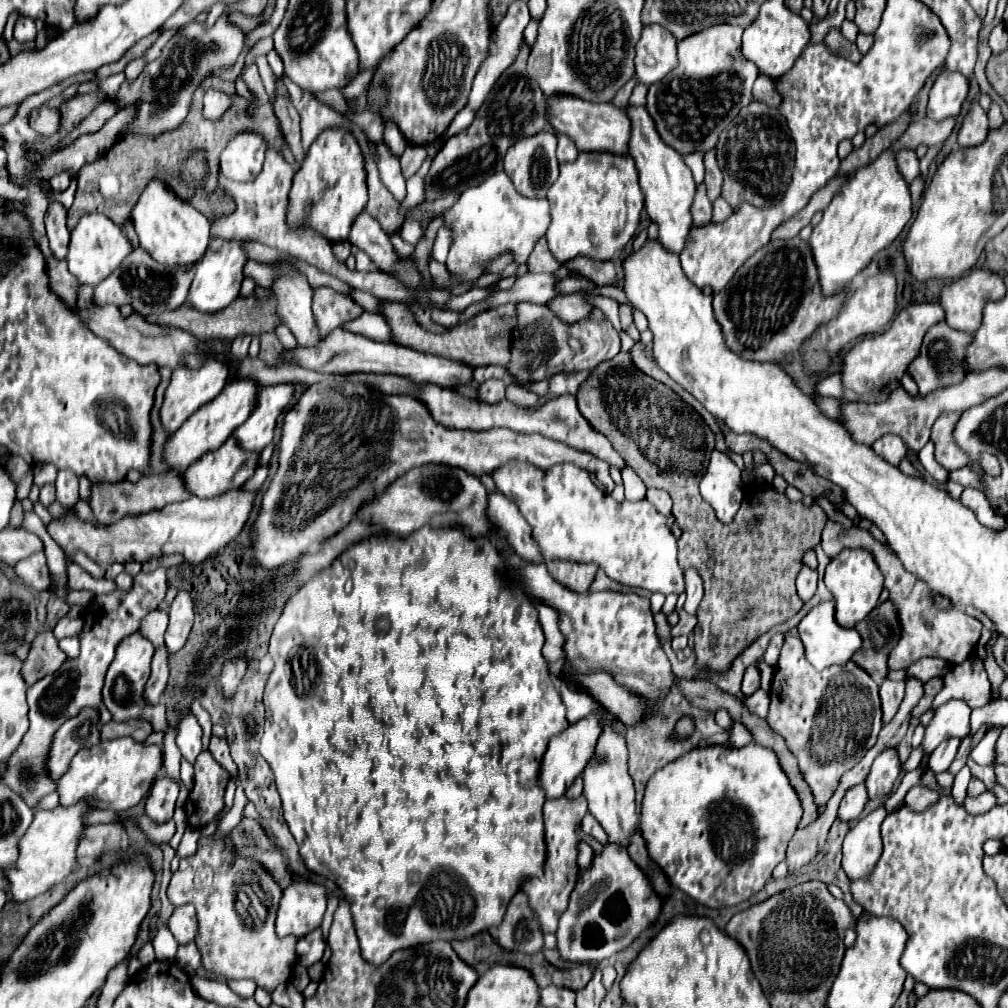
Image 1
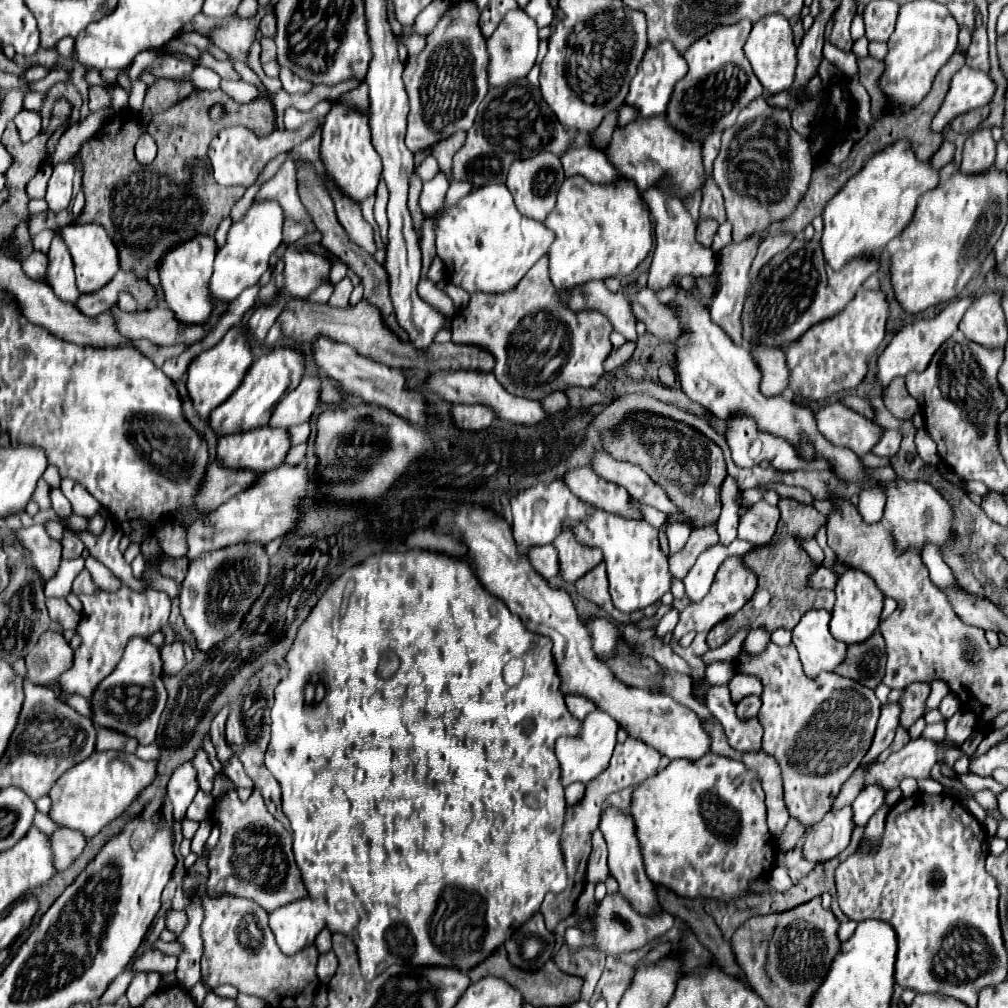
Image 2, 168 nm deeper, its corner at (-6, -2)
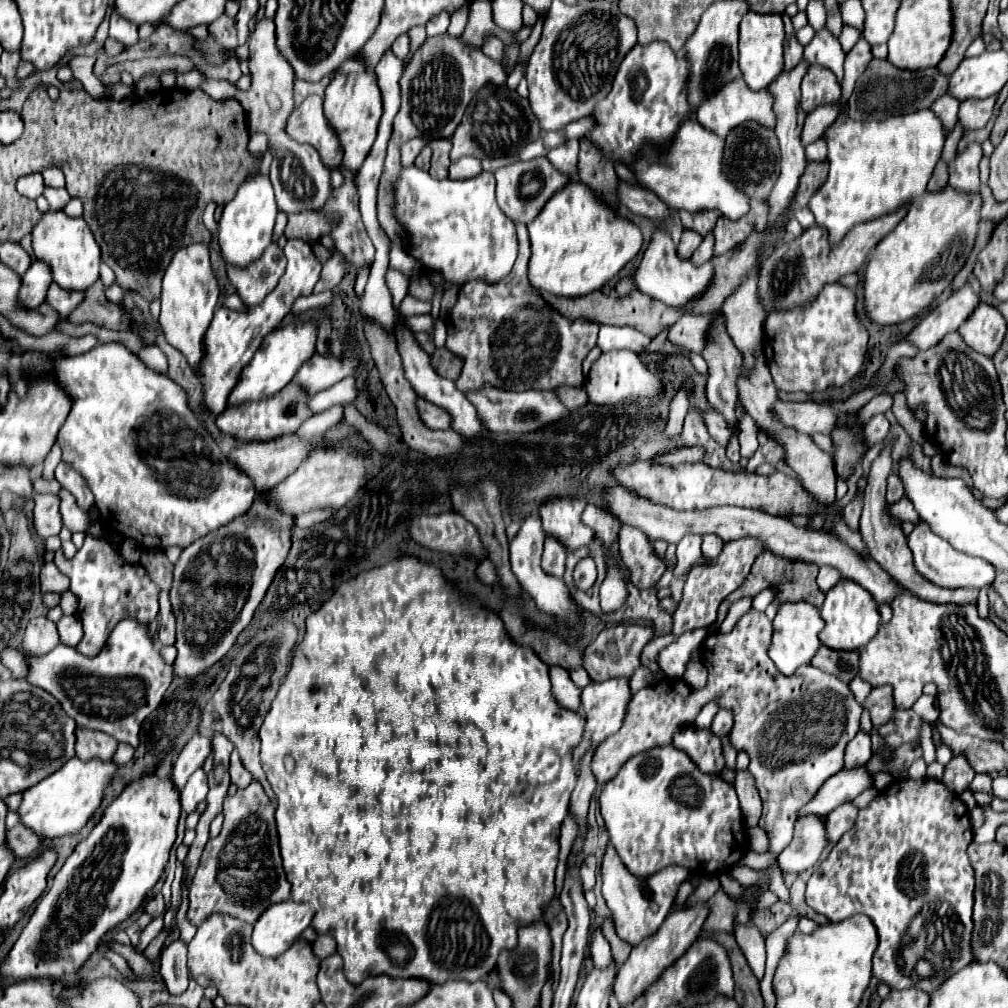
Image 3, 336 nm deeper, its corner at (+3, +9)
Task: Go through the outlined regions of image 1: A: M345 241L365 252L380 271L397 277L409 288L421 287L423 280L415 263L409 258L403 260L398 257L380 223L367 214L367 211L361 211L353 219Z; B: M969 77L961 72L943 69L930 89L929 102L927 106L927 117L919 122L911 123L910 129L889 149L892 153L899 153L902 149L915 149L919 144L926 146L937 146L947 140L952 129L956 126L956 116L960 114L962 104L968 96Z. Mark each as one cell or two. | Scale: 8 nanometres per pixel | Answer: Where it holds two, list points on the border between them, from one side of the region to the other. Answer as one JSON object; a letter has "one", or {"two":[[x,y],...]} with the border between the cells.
{"A":"one","B":{"two":[[927,117],[935,120],[951,116],[955,117]]}}

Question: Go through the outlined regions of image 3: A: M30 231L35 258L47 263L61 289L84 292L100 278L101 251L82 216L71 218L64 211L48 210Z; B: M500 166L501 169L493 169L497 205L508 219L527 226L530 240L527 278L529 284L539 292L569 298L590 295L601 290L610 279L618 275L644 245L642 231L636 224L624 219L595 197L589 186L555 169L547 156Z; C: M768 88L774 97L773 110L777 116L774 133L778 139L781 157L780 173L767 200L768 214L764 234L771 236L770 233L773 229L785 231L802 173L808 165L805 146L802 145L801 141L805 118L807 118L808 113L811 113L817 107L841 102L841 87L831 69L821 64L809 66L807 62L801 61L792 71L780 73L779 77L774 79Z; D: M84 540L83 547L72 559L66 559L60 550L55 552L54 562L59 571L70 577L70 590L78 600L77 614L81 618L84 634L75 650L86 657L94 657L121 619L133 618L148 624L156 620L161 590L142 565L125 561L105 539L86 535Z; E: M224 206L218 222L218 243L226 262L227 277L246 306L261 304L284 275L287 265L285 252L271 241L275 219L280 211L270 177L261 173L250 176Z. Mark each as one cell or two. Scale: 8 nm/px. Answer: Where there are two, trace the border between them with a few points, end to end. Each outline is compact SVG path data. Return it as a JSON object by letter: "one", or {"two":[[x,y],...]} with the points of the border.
{"A":"one","B":{"two":[[573,180],[556,192],[525,225]]},"C":{"two":[[808,65],[799,86],[799,105],[807,113]]},"D":"one","E":{"two":[[272,242],[245,267],[226,264]]}}

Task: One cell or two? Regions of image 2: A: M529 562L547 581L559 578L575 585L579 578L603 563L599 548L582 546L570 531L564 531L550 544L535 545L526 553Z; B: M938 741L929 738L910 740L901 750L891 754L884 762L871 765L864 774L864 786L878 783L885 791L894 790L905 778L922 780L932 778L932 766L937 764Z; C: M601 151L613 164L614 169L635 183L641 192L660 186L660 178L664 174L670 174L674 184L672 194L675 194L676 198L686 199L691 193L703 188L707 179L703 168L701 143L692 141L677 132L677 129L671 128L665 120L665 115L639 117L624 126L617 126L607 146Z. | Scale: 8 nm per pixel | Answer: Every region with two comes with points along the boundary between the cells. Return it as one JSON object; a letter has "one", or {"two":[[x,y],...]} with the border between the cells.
{"A":{"two":[[552,543],[556,551],[559,575]]},"B":"one","C":"one"}

